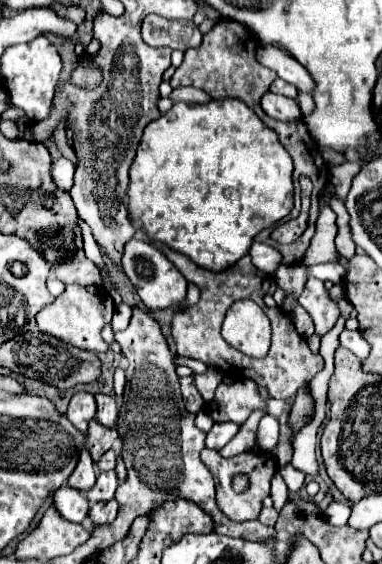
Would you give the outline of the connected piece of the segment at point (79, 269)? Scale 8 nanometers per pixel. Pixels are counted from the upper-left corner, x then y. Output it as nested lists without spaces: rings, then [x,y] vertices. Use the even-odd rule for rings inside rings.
[[[75,229],[75,245],[77,245],[77,255],[57,265],[55,267],[55,277],[63,283],[101,285],[99,269],[83,253],[83,241],[81,241],[81,231],[79,229]]]

